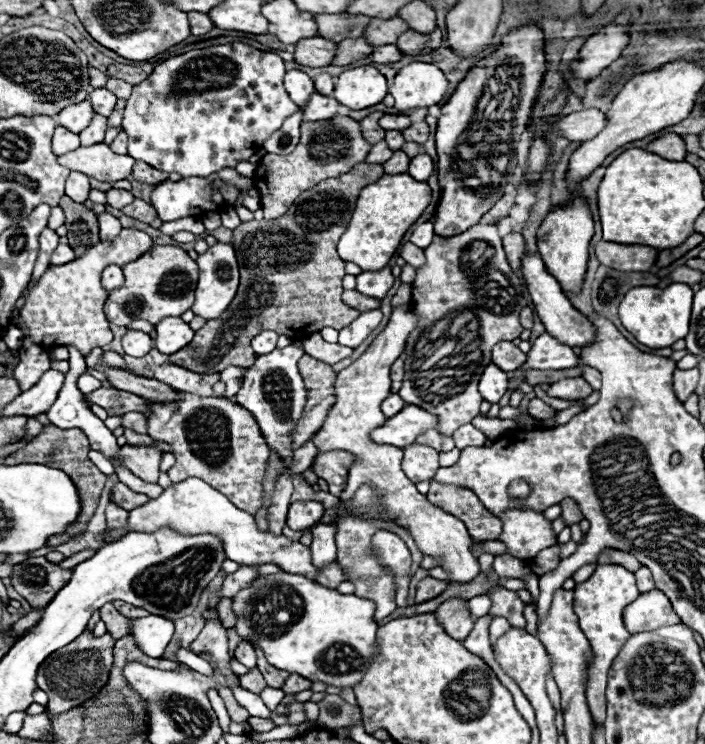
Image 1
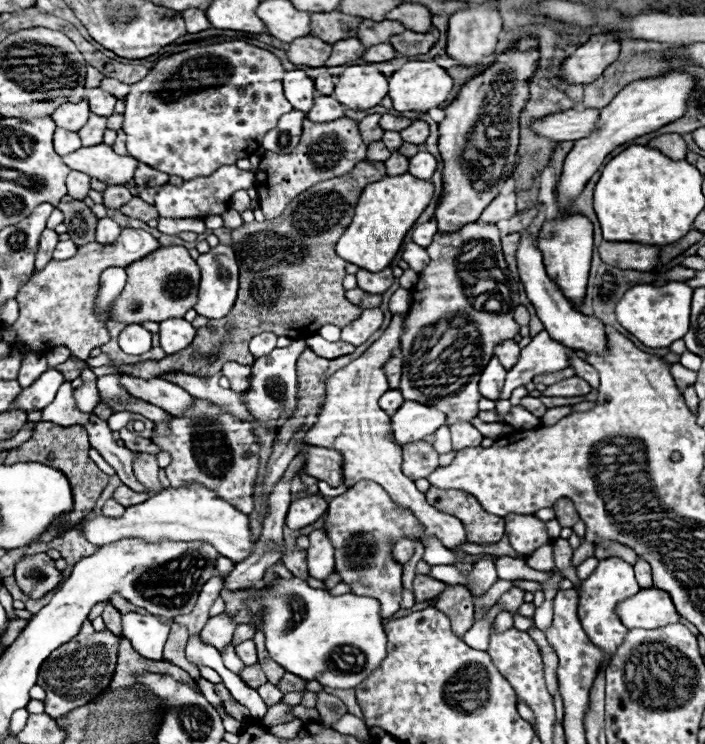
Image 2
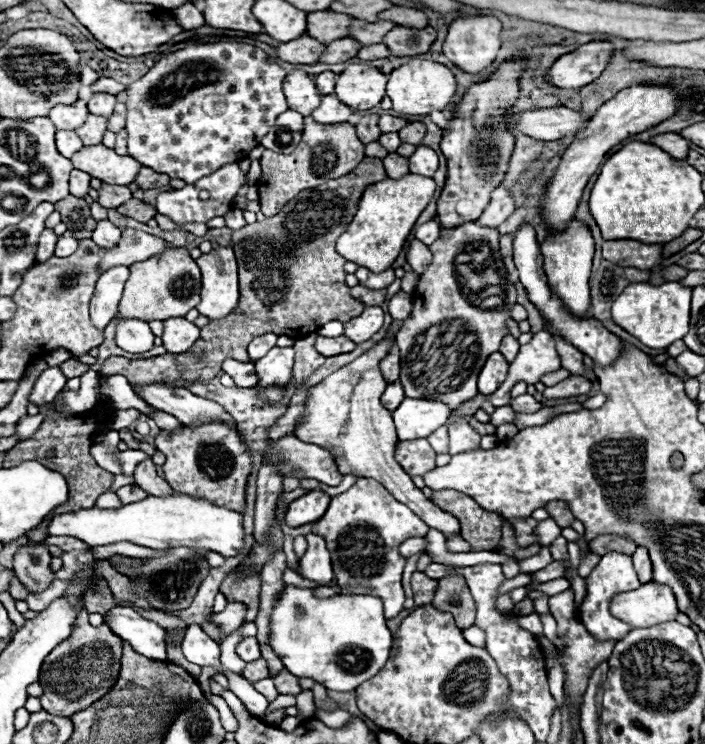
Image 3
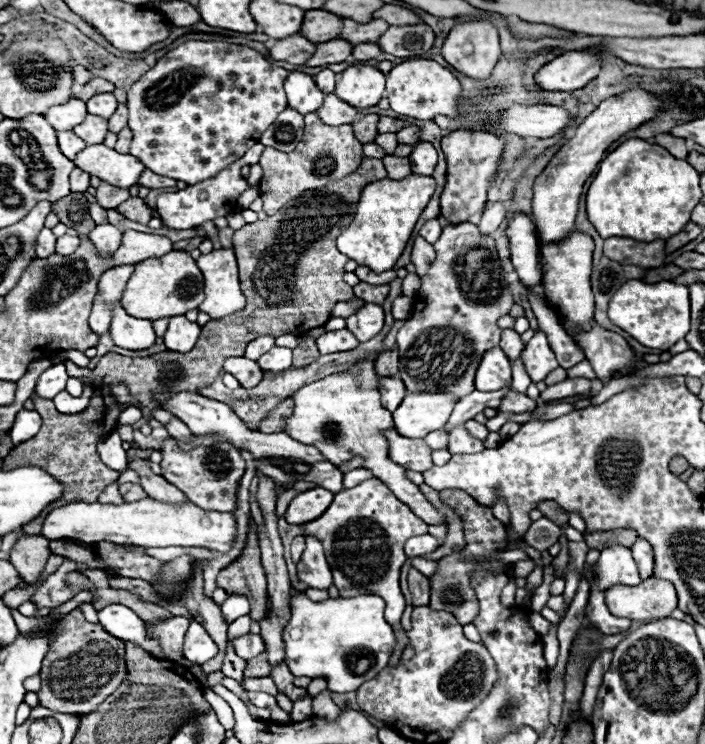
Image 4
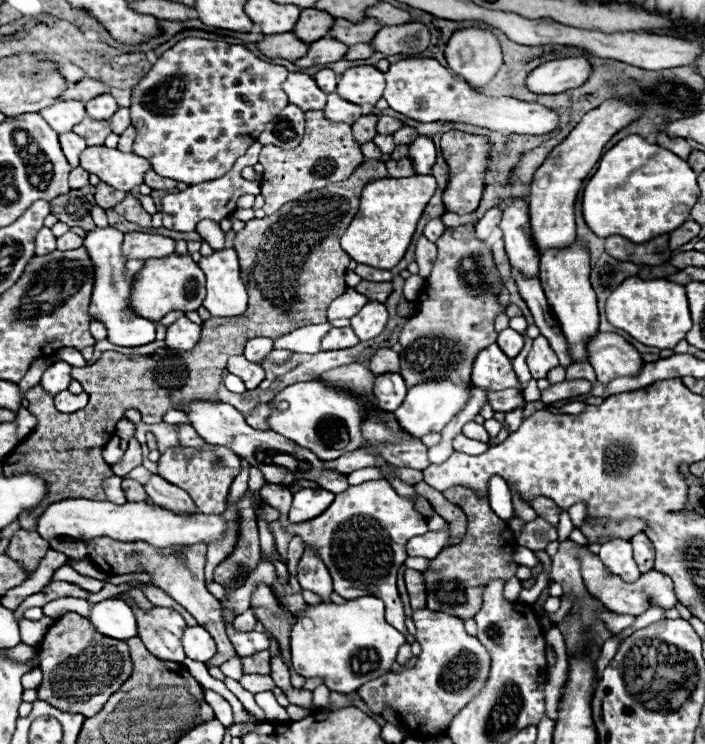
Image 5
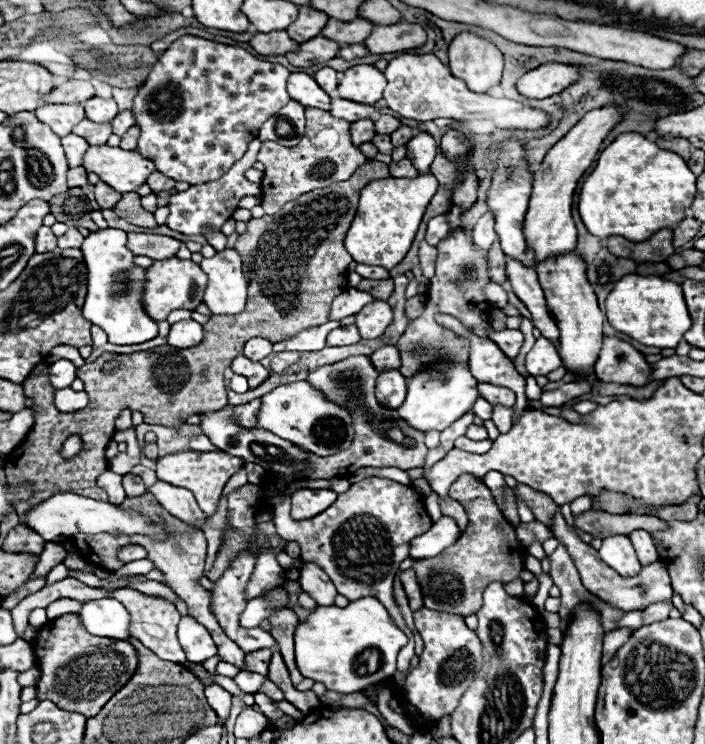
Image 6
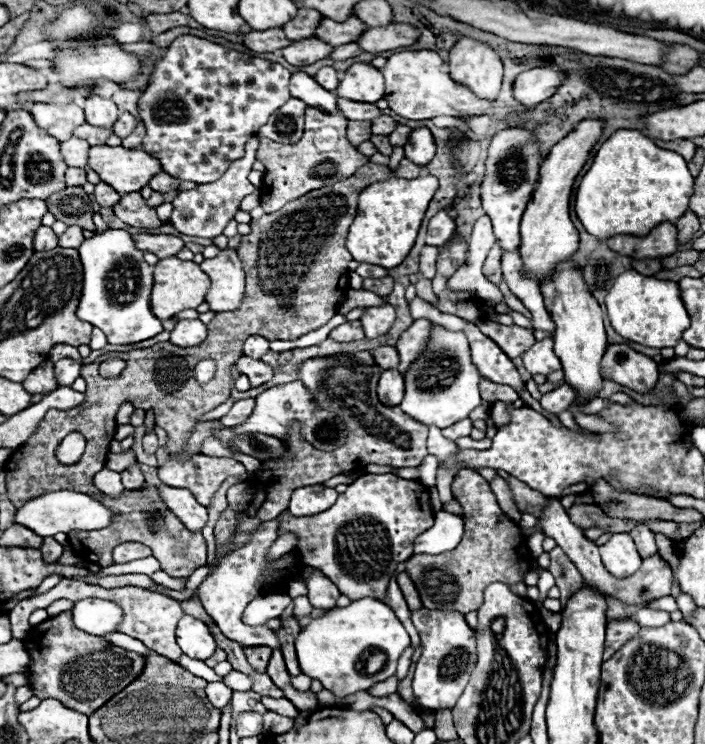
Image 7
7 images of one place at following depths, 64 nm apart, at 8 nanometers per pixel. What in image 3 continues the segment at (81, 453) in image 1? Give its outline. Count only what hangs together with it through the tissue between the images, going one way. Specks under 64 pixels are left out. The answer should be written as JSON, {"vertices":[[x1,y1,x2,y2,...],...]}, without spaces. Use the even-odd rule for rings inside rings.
{"vertices":[[100,402,100,406,94,412,86,414,86,416,74,416,74,418,64,420,64,418,58,418,56,414,50,412,50,404,40,406,40,412,46,414,46,420,40,424,40,428,28,440,16,444,12,450,6,452,4,466,10,468,10,466,16,466,20,462,36,460,36,462,44,464,46,468,60,472,68,482,70,492,68,492,68,502,64,506,60,506,60,510,56,510,56,514,76,512,76,508,92,508,96,504,96,498,100,494,104,494,114,480,114,474,102,470,94,462,94,458,90,456,90,446,92,446,94,432,100,426,110,424,110,410,108,408,110,408,108,402]]}

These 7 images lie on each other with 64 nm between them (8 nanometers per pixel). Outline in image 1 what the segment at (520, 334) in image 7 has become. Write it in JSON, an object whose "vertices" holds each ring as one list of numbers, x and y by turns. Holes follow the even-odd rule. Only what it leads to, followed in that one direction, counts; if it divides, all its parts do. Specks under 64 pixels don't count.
{"vertices":[[498,342,492,350,492,362,504,372,514,372,524,362,524,352,512,342]]}

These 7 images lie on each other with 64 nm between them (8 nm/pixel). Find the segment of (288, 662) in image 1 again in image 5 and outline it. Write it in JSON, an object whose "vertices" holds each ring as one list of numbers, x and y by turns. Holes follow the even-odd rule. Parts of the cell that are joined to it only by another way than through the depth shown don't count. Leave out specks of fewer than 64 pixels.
{"vertices":[[376,596,346,600,344,604,306,604,290,630,290,654,294,672,306,678,322,678,332,692,356,692,368,680,390,670,404,636,384,620,384,602]]}

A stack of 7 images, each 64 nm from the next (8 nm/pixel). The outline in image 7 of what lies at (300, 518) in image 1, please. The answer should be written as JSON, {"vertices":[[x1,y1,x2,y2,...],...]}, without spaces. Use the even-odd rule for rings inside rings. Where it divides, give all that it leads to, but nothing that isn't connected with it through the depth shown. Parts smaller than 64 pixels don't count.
{"vertices":[[320,484,316,486,304,486,292,492,288,512,296,518,300,516,314,516,324,510,328,510,338,498,338,492,334,488,324,488]]}

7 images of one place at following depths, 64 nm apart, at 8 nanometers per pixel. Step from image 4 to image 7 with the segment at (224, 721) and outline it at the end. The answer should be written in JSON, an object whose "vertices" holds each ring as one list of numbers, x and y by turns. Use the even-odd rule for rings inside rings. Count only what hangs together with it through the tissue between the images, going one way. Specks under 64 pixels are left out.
{"vertices":[[208,682,206,696,214,704,214,708,220,708,220,712,222,712,228,706,230,698,232,698,232,690,222,682]]}

